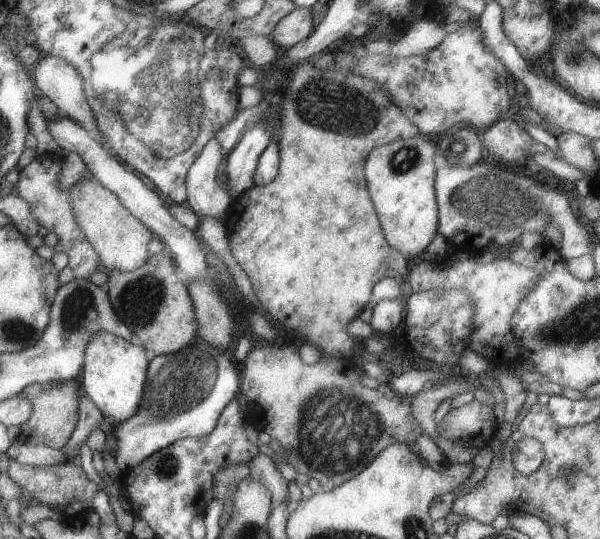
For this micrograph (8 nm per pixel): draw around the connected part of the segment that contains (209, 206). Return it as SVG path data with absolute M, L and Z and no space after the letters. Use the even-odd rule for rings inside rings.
M218 137L212 139L188 177L188 205L203 218L220 218L234 204L234 195L218 183L218 169L224 155L222 141Z

